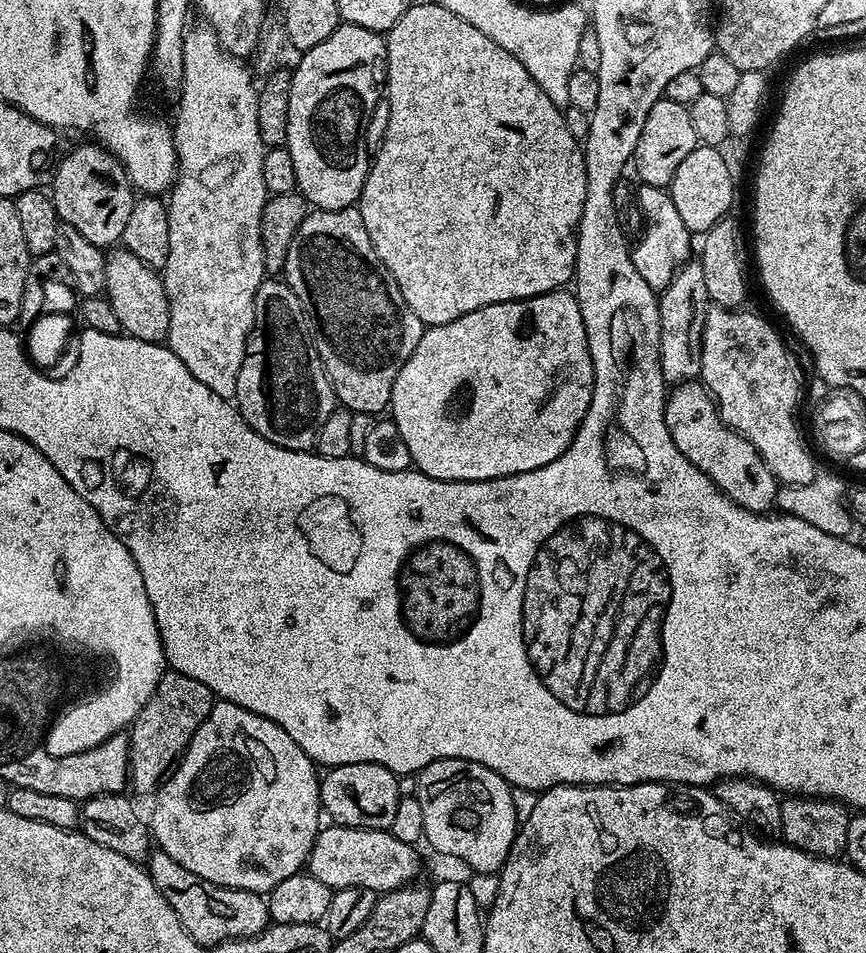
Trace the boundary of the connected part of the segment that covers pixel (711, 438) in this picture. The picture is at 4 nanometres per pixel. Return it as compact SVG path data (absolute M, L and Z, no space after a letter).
M703 383L677 384L669 392L672 393L668 396L668 405L663 405L662 415L670 430L670 438L674 438L674 446L678 446L678 450L686 454L686 458L690 458L690 462L694 462L694 466L698 466L698 470L710 477L736 504L741 504L751 512L768 512L776 503L778 481L770 466L766 466L762 454L758 454L756 447L745 436L739 436L724 423L719 410L716 409L716 401Z

